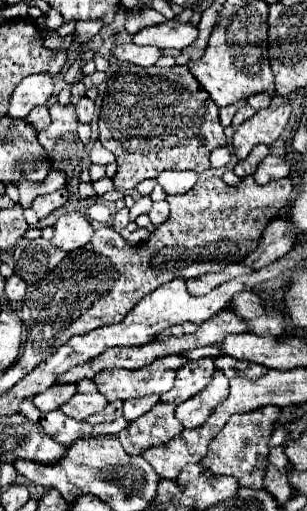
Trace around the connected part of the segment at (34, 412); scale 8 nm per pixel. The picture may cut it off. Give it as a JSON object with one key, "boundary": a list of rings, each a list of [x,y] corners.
{"boundary":[[[25,399],[21,403],[21,413],[35,423],[41,423],[41,427],[59,443],[69,445],[77,439],[93,437],[91,429],[93,425],[89,425],[87,421],[77,421],[67,417],[63,411],[51,411],[51,413],[43,413],[39,409],[33,407],[31,399]]]}

